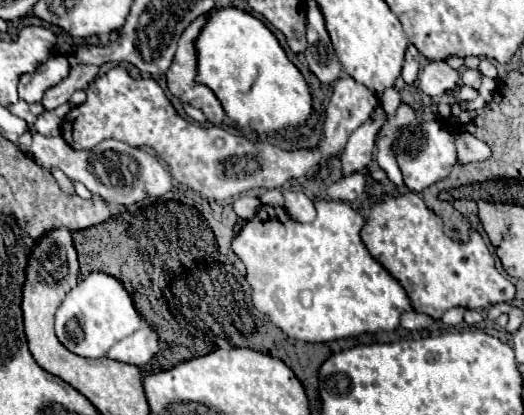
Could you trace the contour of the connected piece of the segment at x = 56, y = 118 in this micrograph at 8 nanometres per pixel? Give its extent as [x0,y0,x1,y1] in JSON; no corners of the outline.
[35,103,75,137]

